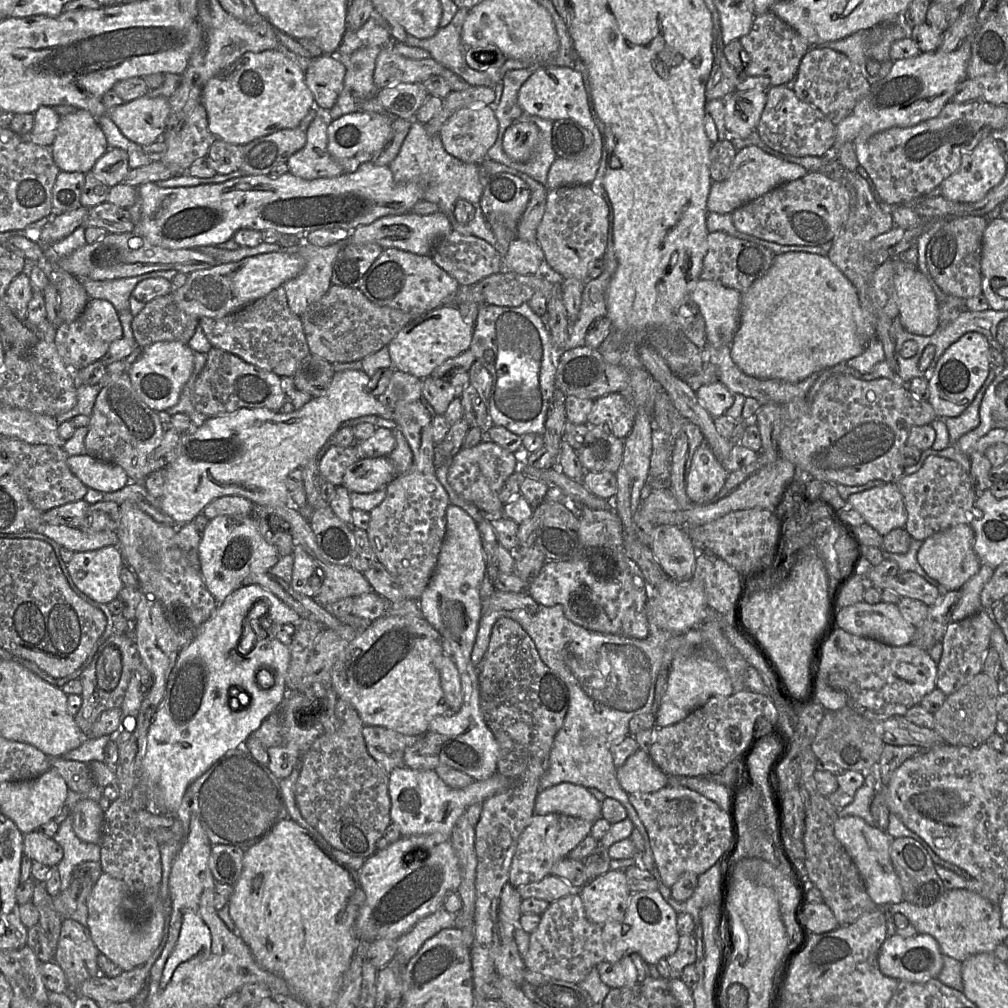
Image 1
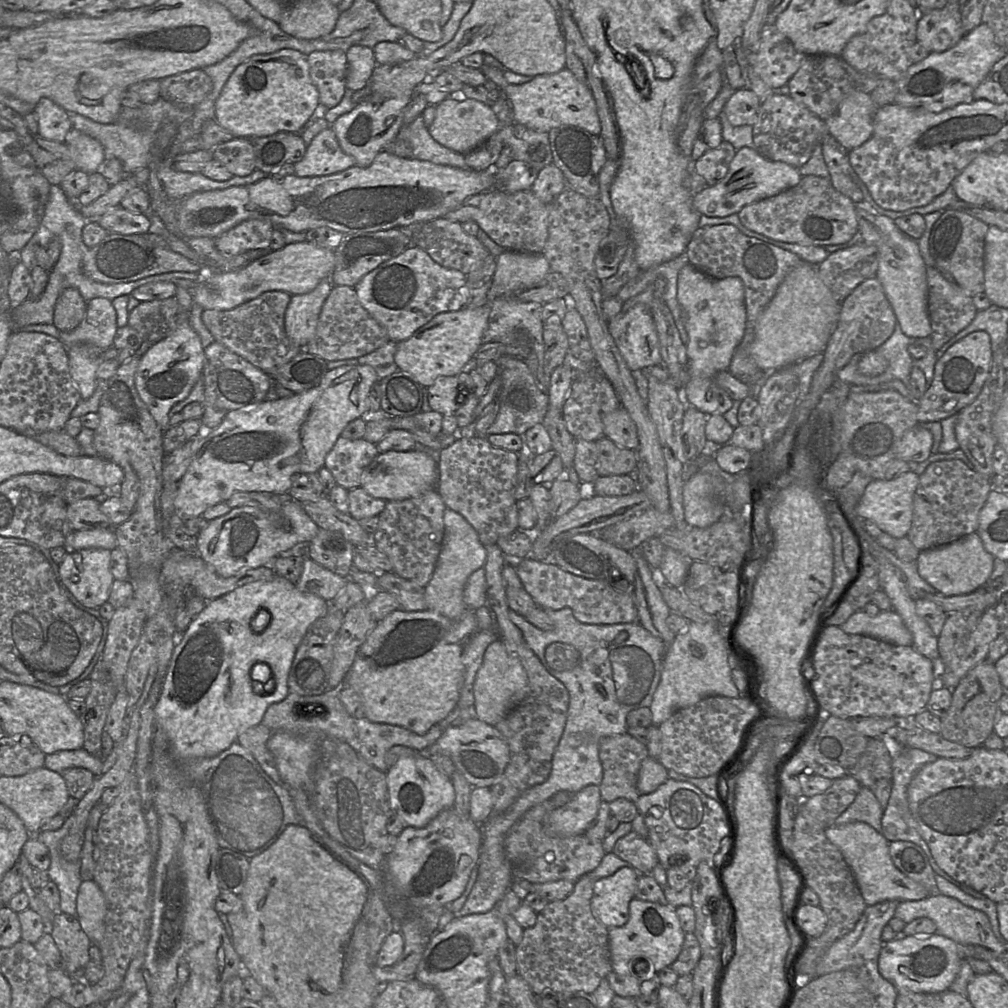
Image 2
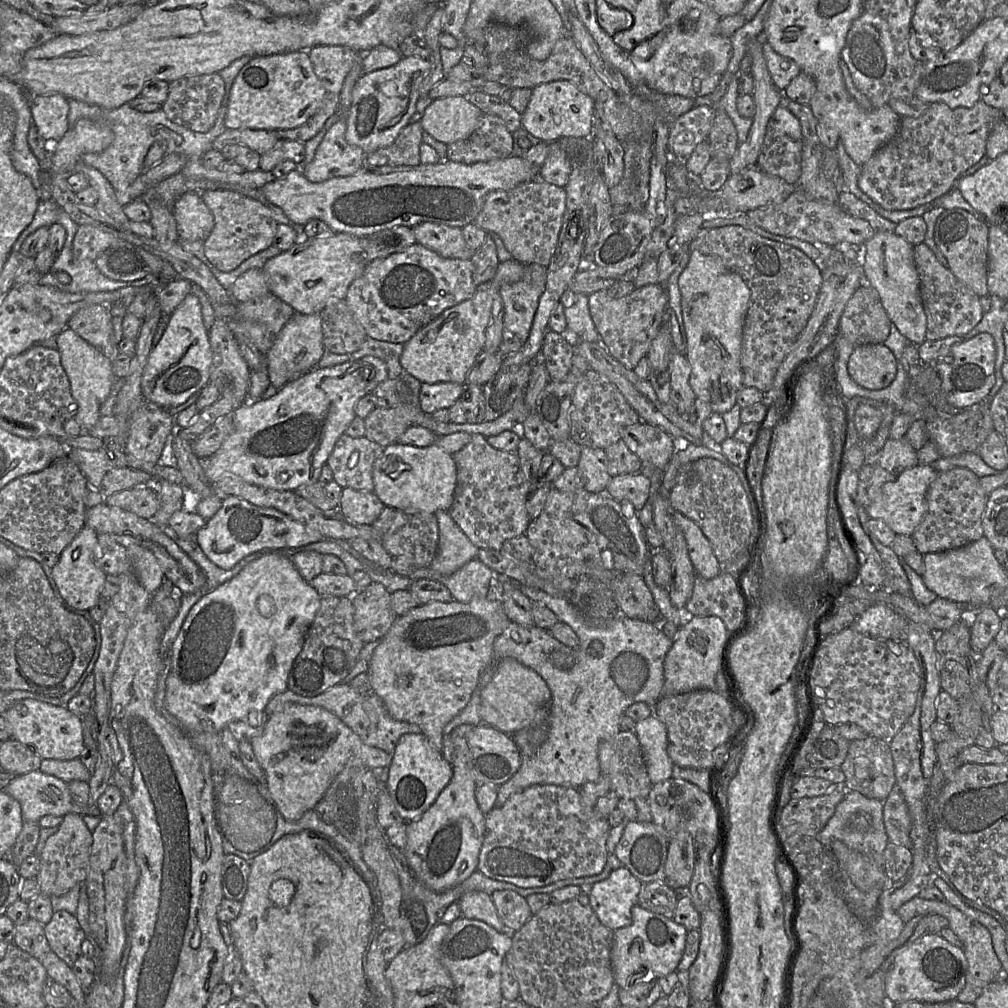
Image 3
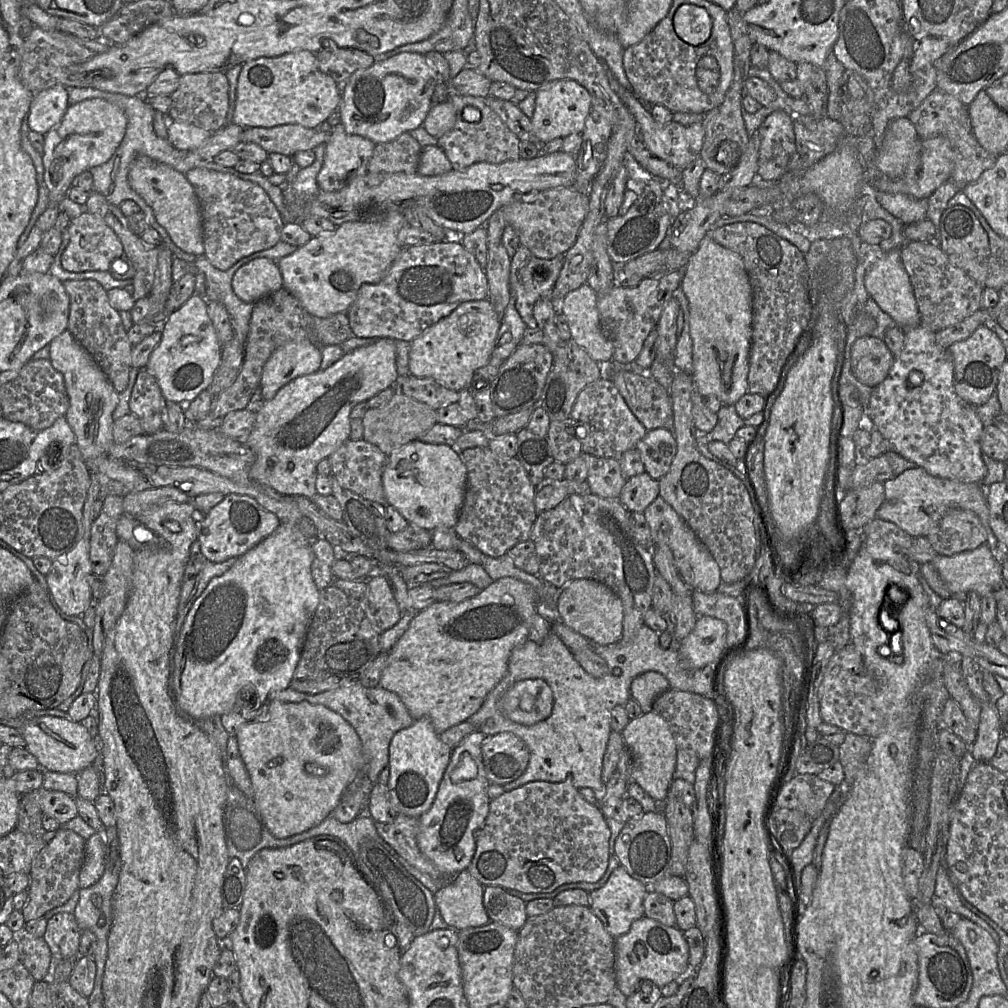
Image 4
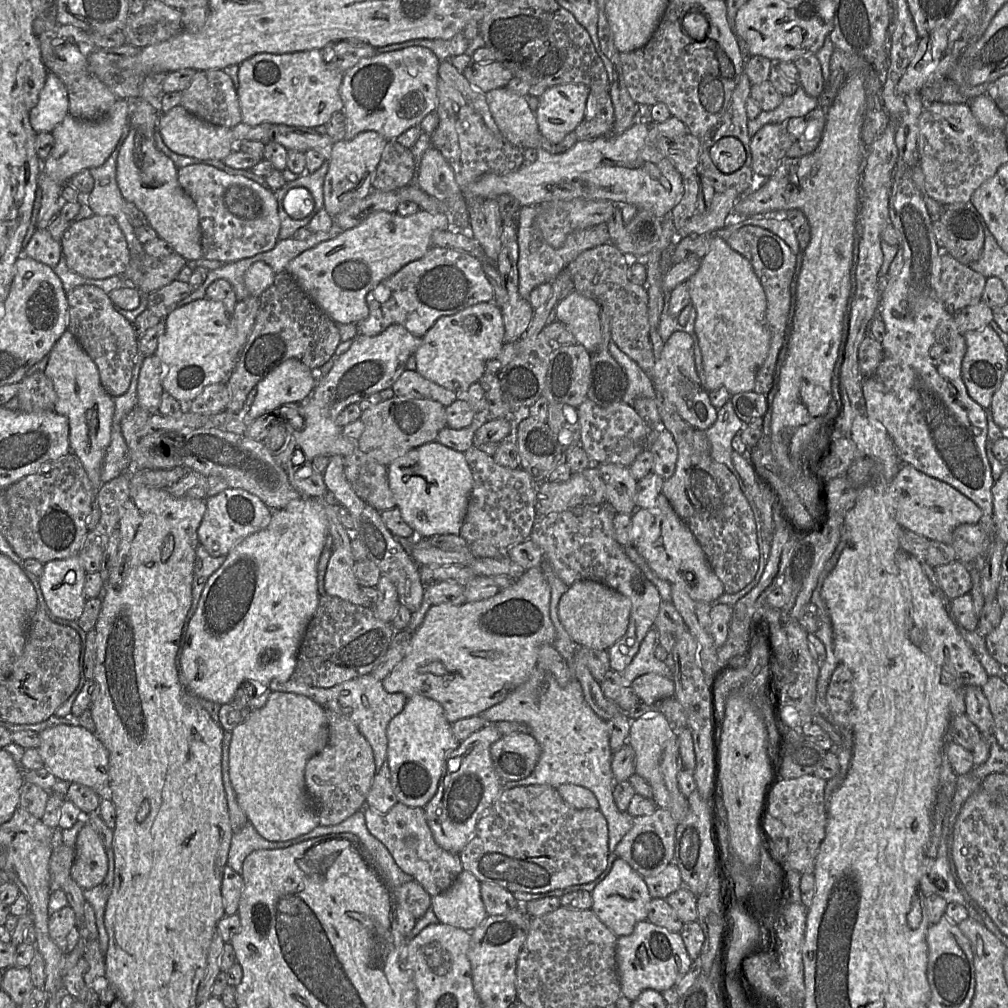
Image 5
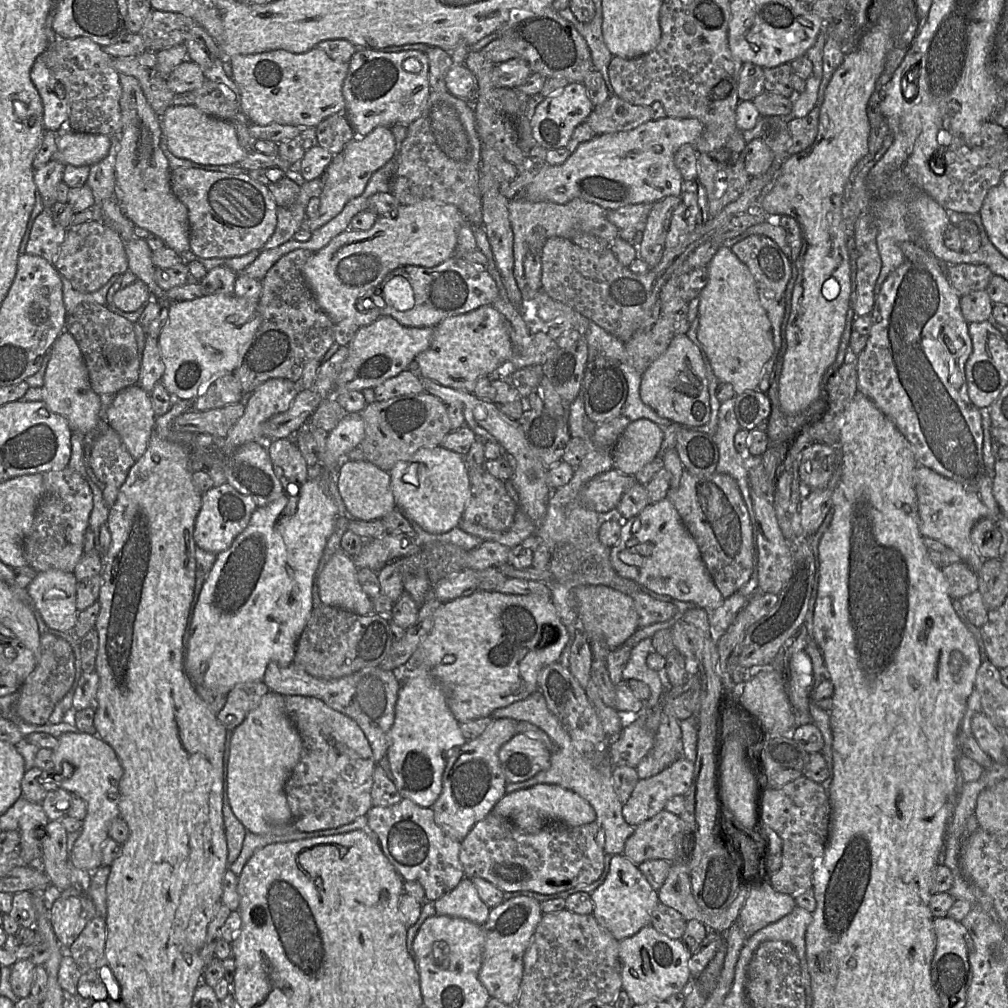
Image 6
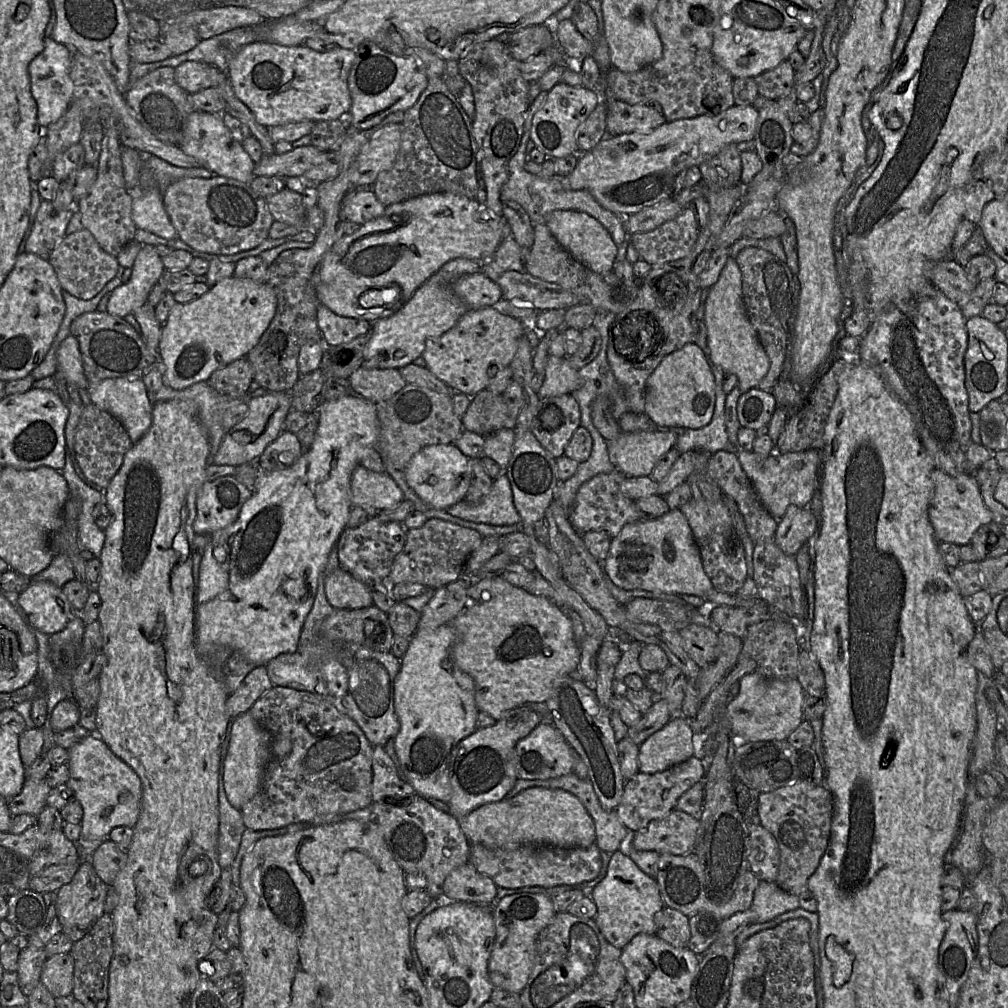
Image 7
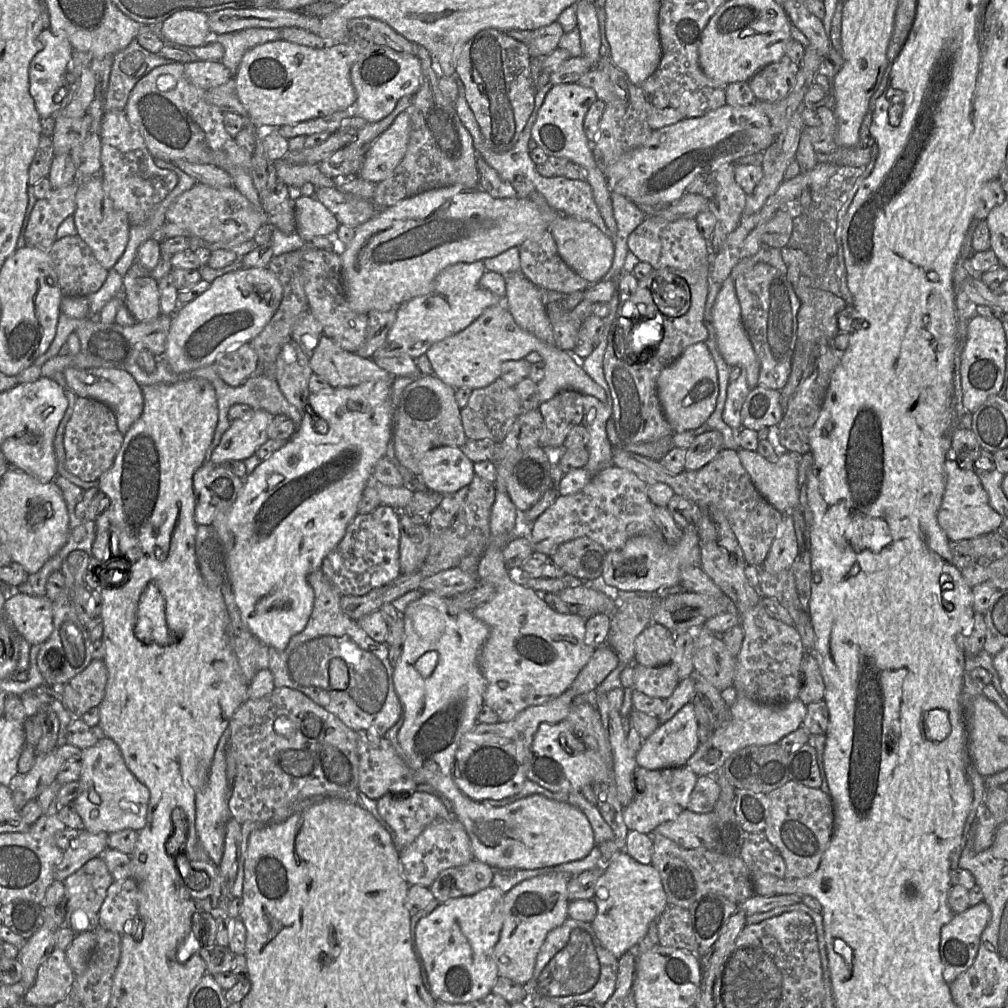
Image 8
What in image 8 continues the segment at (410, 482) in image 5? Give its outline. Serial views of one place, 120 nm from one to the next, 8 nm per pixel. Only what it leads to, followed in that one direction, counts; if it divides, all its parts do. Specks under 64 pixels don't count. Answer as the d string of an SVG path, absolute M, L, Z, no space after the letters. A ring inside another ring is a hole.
M441 446L425 453L420 478L429 491L448 495L467 486L475 476L474 463L460 447Z

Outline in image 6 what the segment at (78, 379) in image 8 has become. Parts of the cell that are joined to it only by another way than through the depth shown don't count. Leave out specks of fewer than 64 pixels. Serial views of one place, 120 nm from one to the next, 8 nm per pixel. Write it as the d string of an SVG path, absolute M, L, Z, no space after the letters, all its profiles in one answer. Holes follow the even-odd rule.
M139 384L118 392L107 409L107 420L120 435L135 460L145 453L154 428L156 414L150 394Z

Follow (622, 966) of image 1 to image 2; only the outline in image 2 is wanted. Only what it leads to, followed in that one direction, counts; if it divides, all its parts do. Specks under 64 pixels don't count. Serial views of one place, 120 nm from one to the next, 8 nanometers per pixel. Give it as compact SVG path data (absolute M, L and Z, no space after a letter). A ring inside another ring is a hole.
M643 959L634 962L632 967L632 974L619 975L613 970L606 976L610 987L614 990L616 995L622 997L636 997L640 995L650 995L658 993L661 986L660 978L657 973L649 974L651 969L644 966Z

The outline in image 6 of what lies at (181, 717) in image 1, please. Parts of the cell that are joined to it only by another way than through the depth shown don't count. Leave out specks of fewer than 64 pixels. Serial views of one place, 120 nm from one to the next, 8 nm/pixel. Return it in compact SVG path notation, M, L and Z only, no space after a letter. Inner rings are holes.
M309 478L307 481L305 481L304 483L302 483L300 485L299 492L297 495L292 496L287 493L284 493L280 498L273 501L272 503L270 503L264 507L258 507L253 512L247 527L234 539L231 546L228 549L226 549L216 555L215 563L214 563L213 567L211 568L211 570L203 584L201 592L199 594L199 598L196 603L196 607L195 607L195 610L193 613L192 622L189 627L189 634L188 634L187 641L186 641L186 652L184 653L184 668L185 668L187 675L190 677L190 679L194 685L201 685L201 686L204 686L209 689L217 690L219 692L229 693L230 690L233 689L233 687L236 686L237 684L244 683L244 682L252 682L252 681L263 681L263 677L264 677L267 665L271 661L277 662L281 666L287 666L287 665L293 663L298 640L301 636L302 631L304 630L304 628L306 626L306 623L309 619L309 616L312 611L312 586L313 586L313 582L314 582L314 574L317 570L320 559L323 555L327 541L334 530L334 527L336 525L338 517L339 517L339 510L338 510L338 507L337 507L336 503L334 502L333 498L325 491L323 486L320 484L320 482L317 479Z

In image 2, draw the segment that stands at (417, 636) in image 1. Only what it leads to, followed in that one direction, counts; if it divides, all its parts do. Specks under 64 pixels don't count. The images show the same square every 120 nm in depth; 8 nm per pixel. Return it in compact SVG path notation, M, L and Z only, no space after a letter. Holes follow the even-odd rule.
M468 608L463 615L456 620L449 619L437 612L431 610L423 611L404 611L402 609L395 610L384 619L377 622L374 629L368 634L364 643L360 646L353 664L344 677L344 685L349 686L360 696L365 717L371 722L386 723L406 728L417 734L425 734L432 726L438 724L456 707L460 690L464 679L464 665L462 663L462 653L465 645L472 636L478 631L475 610Z

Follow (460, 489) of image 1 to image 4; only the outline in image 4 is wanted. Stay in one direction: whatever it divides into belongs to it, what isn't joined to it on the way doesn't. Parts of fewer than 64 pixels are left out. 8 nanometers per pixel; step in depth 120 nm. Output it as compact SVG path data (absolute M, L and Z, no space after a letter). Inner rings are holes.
M489 446L467 448L460 453L467 468L464 503L454 530L483 554L500 557L516 544L530 538L538 517L535 509L535 489L517 457L502 457Z

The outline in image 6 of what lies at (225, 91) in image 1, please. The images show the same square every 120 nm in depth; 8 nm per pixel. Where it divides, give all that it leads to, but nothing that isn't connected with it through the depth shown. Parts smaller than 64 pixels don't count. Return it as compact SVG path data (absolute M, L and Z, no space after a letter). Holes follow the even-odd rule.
M317 47L304 53L272 50L258 54L235 55L229 61L241 99L241 112L255 125L271 123L315 128L325 118L345 111L343 83L349 63L332 60Z

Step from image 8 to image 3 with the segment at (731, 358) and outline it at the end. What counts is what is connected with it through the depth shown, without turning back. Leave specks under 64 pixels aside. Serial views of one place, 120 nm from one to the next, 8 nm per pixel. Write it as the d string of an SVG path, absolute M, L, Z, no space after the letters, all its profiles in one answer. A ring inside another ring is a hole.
M698 250L690 251L678 284L687 333L686 358L691 367L691 388L697 398L710 404L713 412L724 414L737 403L737 394L743 386L742 334L750 289L742 277L729 270L719 257Z

